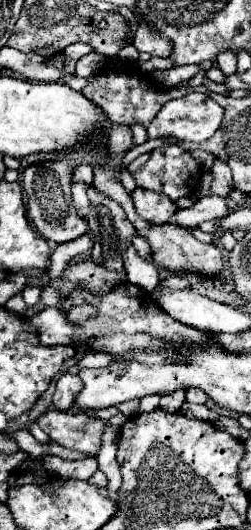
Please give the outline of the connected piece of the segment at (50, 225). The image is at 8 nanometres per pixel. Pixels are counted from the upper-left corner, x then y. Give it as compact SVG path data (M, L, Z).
M65 161L27 167L23 171L21 183L29 197L29 217L45 239L51 239L53 243L65 243L87 233L87 221L79 217L71 205L71 169Z

